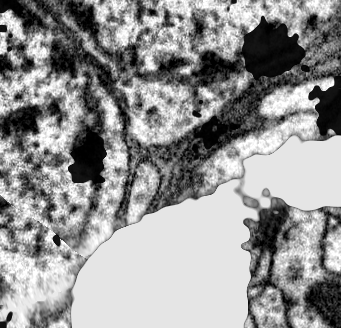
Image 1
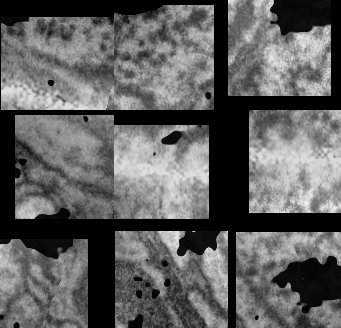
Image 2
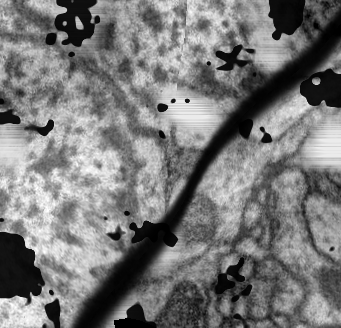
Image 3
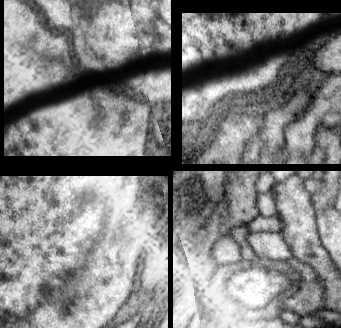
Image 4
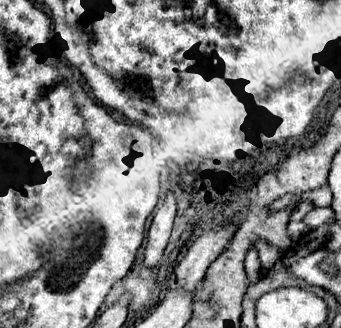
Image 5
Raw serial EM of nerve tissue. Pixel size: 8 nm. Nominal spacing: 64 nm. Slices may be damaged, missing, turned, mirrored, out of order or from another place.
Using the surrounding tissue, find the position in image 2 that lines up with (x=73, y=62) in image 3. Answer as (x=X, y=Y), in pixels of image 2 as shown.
(x=276, y=40)

